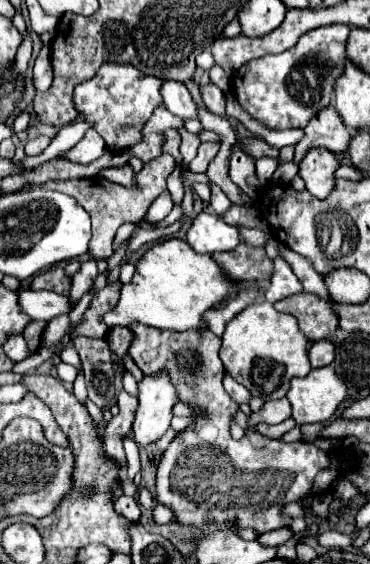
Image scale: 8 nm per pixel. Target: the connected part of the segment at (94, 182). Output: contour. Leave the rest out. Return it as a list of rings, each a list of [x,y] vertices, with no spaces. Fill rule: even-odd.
[[[162,152],[158,158],[146,162],[144,168],[134,174],[134,182],[136,182],[134,188],[110,182],[110,180],[100,178],[100,176],[80,178],[80,180],[50,180],[50,182],[38,184],[38,186],[42,186],[42,188],[58,188],[64,194],[74,196],[84,206],[84,210],[92,218],[92,240],[89,242],[88,252],[90,252],[94,259],[98,260],[111,256],[116,230],[122,224],[126,224],[126,222],[140,222],[144,218],[148,206],[166,188],[166,178],[168,178],[168,174],[172,170],[174,170],[174,158],[170,154],[166,154],[166,152]]]

